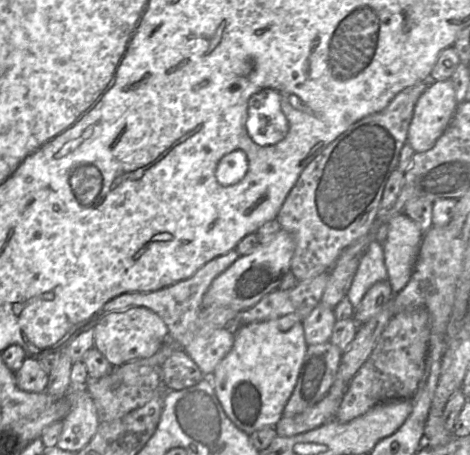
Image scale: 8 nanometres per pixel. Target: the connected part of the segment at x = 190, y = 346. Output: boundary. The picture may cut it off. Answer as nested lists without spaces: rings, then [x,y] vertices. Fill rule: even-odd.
[[[233,249],[210,260],[188,279],[153,292],[123,293],[108,301],[103,307],[103,313],[131,307],[145,307],[152,310],[165,322],[168,328],[168,339],[178,343],[198,365],[204,375],[211,379],[216,366],[233,347],[234,330],[215,326],[199,327],[199,314],[203,309],[202,300],[213,280],[239,257],[239,253]]]

